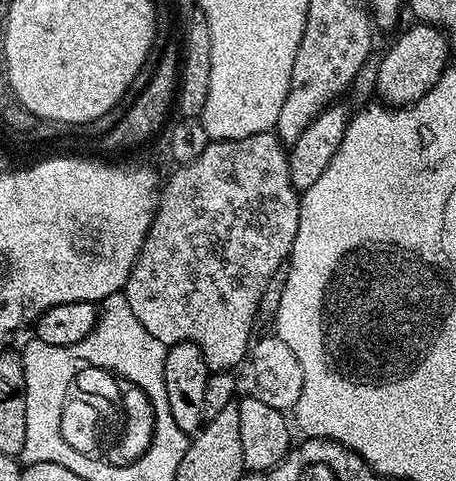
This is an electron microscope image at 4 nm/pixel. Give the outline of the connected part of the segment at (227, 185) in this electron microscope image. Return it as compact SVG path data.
M275 132L259 133L258 135L246 135L246 139L230 139L229 141L209 140L206 151L198 155L189 165L181 165L173 168L168 182L163 182L162 196L158 201L158 208L154 214L154 224L151 234L140 254L140 260L132 274L128 276L128 284L124 286L122 293L127 298L130 310L137 316L146 331L151 335L163 338L170 332L172 325L181 342L196 344L205 357L205 363L212 371L232 371L235 365L245 364L253 344L252 328L256 325L256 312L260 309L260 300L272 281L276 272L281 272L286 258L292 252L292 244L298 235L298 223L300 222L300 197L298 191L290 183L290 171L288 170L288 154Z

